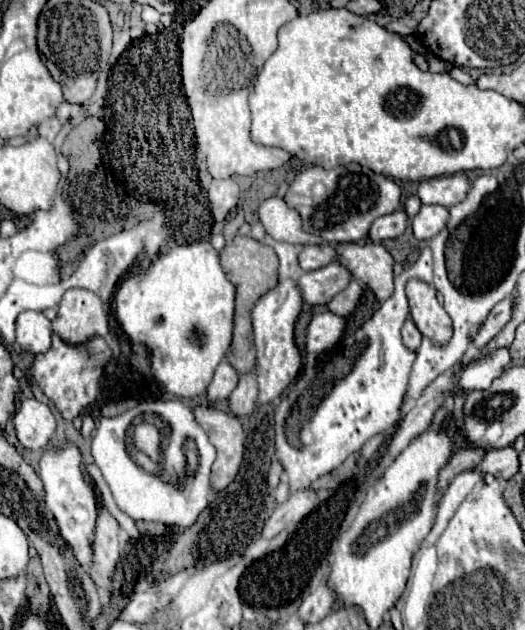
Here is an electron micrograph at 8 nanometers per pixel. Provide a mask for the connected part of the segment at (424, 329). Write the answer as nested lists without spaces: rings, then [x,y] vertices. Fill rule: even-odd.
[[[424,280],[406,282],[406,298],[410,304],[410,316],[422,336],[444,344],[452,336],[452,322],[442,304],[436,298],[436,288]]]

